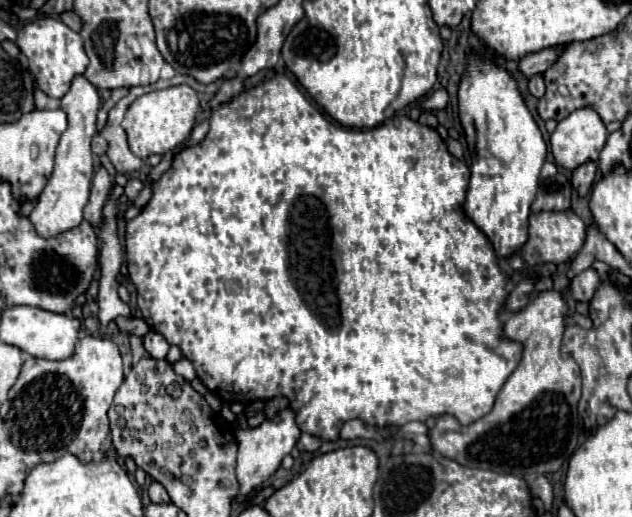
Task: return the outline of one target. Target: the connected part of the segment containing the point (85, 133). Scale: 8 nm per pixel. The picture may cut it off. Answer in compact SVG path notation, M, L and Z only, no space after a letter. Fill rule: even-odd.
M75 76L69 92L61 98L61 110L67 114L69 126L59 140L53 174L51 174L45 190L41 192L33 212L29 214L29 220L41 238L59 236L59 234L79 226L83 220L83 208L89 200L91 178L93 178L91 138L97 134L95 122L97 122L99 106L101 106L101 98L99 98L97 88L87 78Z

